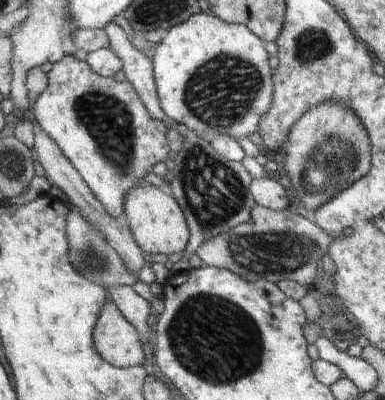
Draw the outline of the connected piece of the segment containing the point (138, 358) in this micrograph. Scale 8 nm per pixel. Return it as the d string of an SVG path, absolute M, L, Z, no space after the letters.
M110 298L100 309L92 336L95 351L113 367L127 369L143 364L138 331Z

